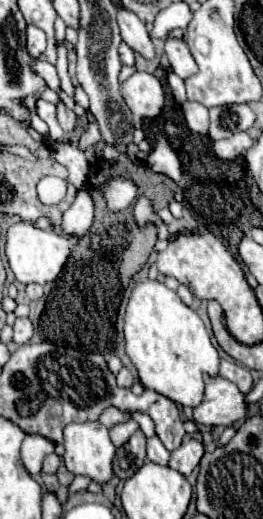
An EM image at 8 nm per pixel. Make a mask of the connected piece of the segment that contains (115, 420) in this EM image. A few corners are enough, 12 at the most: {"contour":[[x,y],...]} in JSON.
{"contour":[[116,408],[104,410],[100,416],[106,428],[132,420],[128,412]]}

